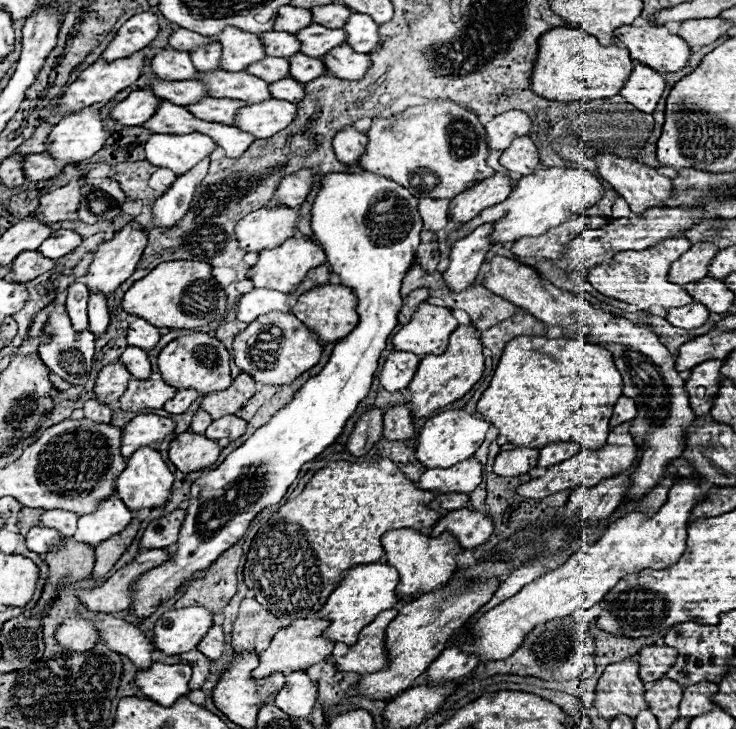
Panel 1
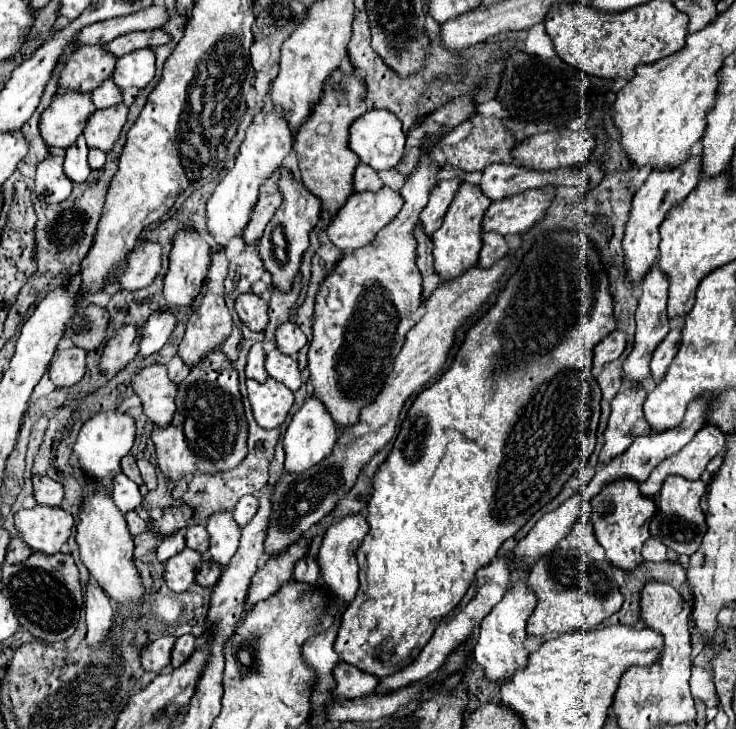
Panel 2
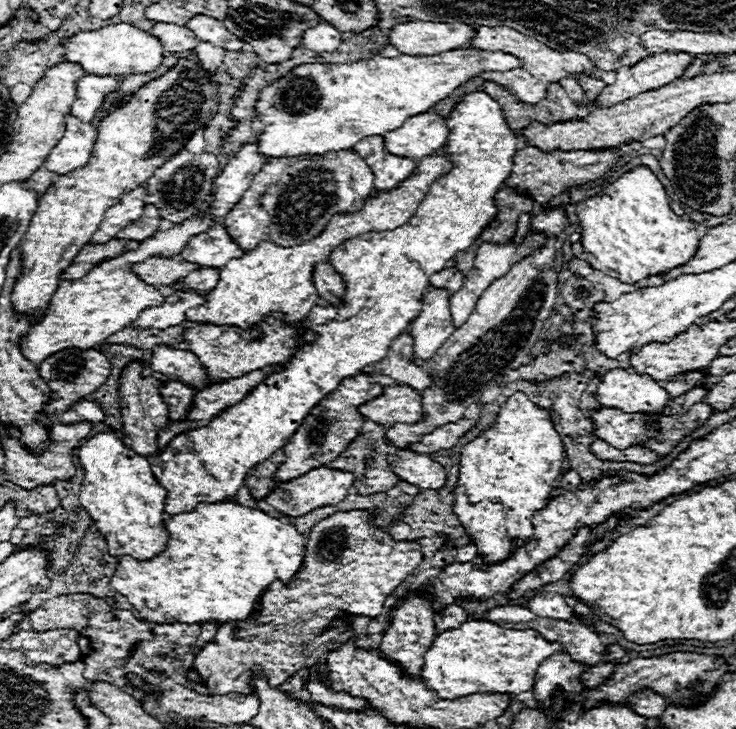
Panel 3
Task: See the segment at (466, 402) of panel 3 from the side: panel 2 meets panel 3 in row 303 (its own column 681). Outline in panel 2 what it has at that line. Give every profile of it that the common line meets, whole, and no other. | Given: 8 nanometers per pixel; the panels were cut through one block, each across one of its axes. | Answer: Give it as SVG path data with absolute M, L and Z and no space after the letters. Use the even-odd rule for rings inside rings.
M668 476L666 484L662 484L662 492L656 500L656 514L650 520L650 534L658 538L662 544L666 544L676 554L694 554L702 542L702 536L706 532L704 514L700 508L700 498L706 492L706 484L702 480L690 482L682 476Z

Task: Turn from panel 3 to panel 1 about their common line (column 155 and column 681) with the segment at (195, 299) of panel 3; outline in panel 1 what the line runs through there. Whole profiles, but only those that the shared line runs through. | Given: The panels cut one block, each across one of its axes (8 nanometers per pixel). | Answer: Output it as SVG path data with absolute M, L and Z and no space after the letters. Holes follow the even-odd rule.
M688 304L686 308L672 308L672 310L668 310L666 320L672 326L684 328L684 330L694 330L694 328L700 328L700 326L706 324L708 314L710 312L706 312L706 308L702 308L702 304Z

